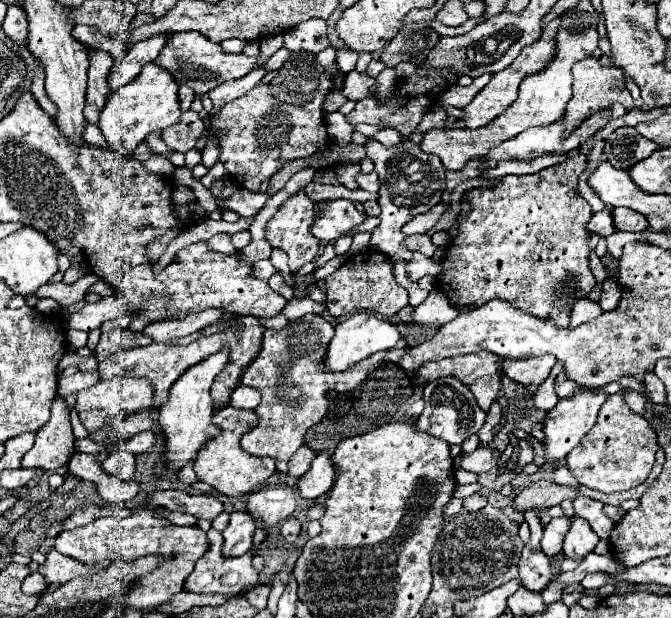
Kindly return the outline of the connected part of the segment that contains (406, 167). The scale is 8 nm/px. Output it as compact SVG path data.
M370 140L366 146L366 156L374 162L374 172L380 178L380 192L378 192L378 204L380 204L380 224L372 232L370 246L374 250L380 250L384 254L400 256L404 261L412 257L407 248L402 248L402 240L406 238L402 232L402 226L408 224L418 214L424 214L426 210L434 208L446 190L446 170L440 162L440 158L426 154L420 150L420 144L412 140L402 140L396 146L382 146L380 142Z

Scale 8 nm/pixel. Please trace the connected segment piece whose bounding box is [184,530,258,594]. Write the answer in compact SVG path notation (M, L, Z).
M216 530L208 532L208 540L210 540L210 546L208 546L206 554L196 562L194 572L184 582L184 590L186 592L196 592L196 594L242 594L242 592L250 590L254 584L258 584L258 572L254 574L254 566L252 566L252 556L250 554L236 556L236 558L224 558L222 556L224 538Z

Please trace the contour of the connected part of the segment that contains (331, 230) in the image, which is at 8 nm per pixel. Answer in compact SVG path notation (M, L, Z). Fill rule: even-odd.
M322 200L316 202L316 220L312 222L312 234L322 242L330 242L348 234L364 218L366 214L360 214L352 200Z

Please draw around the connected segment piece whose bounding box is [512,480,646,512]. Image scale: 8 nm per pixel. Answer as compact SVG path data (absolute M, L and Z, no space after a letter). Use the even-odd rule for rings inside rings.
M538 480L538 482L532 482L528 484L512 502L512 506L520 512L526 512L526 510L544 510L544 508L550 508L550 506L558 506L562 500L566 498L578 498L578 496L588 496L588 498L594 498L594 500L600 500L602 504L620 504L622 500L626 498L640 498L642 494L646 492L646 484L634 488L634 490L628 490L628 492L620 492L620 494L602 494L598 490L590 490L590 488L584 488L584 486L578 486L578 488L572 488L572 486L558 486L550 480Z

